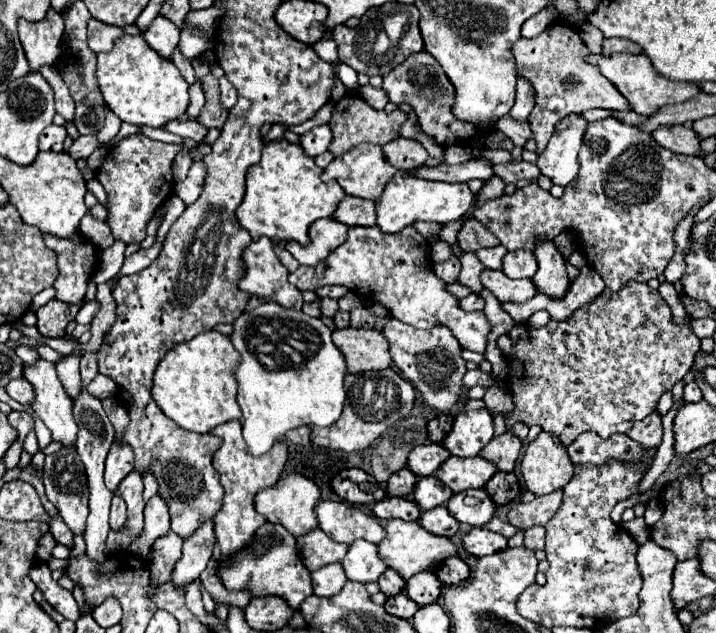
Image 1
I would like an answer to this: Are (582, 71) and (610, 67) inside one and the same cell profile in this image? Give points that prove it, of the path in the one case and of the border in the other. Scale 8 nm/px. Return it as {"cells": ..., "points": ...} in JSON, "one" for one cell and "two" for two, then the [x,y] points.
{"cells":"two","points":[[593,54],[587,61],[600,67],[600,72],[612,84],[615,84],[616,88],[620,89],[624,98],[632,105],[633,111]]}

